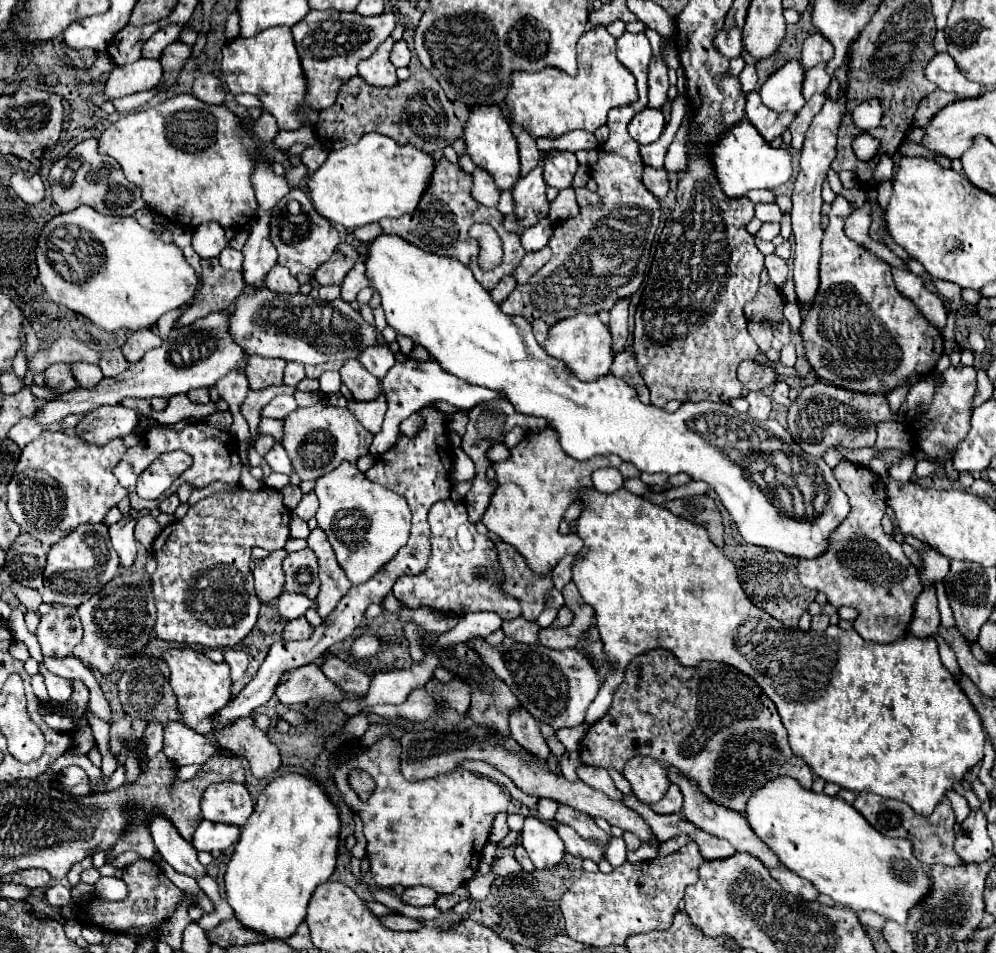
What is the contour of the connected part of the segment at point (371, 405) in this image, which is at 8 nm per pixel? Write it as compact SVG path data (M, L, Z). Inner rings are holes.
M383 393L369 402L349 401L347 407L368 431L374 435L380 432L388 408Z

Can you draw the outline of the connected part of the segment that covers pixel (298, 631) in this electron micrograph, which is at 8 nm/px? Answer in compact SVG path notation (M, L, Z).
M300 616L296 620L288 620L286 622L282 636L284 636L284 640L304 640L304 638L308 638L312 634L312 630L314 628L306 620L306 616Z

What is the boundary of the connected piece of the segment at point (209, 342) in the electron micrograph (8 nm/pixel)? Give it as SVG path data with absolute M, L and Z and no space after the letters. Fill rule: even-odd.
M230 308L210 312L208 316L196 320L190 326L174 328L168 336L168 340L136 362L130 364L130 368L114 378L104 378L98 386L84 390L74 388L62 398L48 402L38 414L36 420L46 426L58 420L64 420L68 414L86 414L94 410L94 404L118 404L118 400L130 396L130 398L172 398L176 394L186 394L194 388L210 388L214 386L222 376L226 376L228 370L238 370L246 364L246 352L240 344L234 342L228 330L228 320L232 316Z

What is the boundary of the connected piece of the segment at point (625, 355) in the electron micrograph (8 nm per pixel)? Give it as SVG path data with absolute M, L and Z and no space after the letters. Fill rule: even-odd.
M618 352L616 358L614 358L614 364L612 364L612 374L614 376L620 376L624 382L628 382L630 386L636 386L640 384L640 372L638 372L638 364L636 364L636 358L632 352Z

